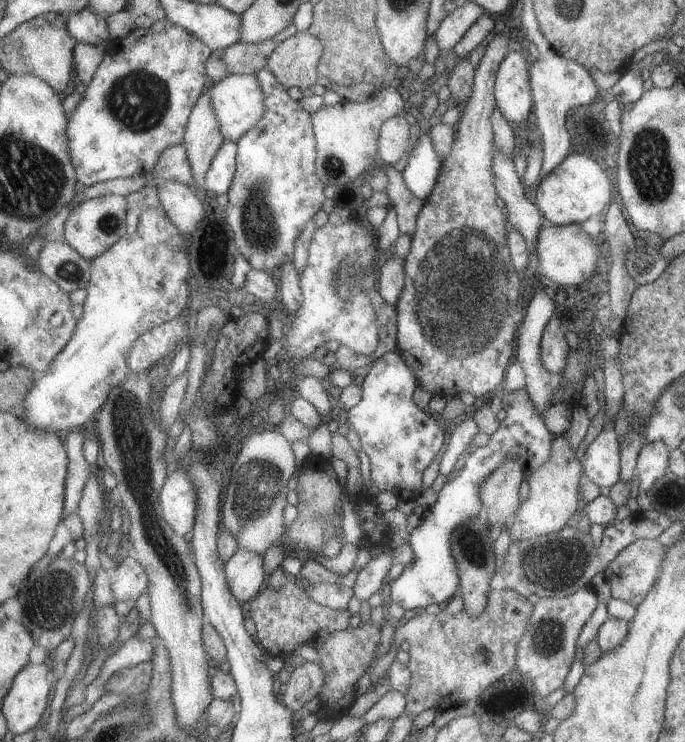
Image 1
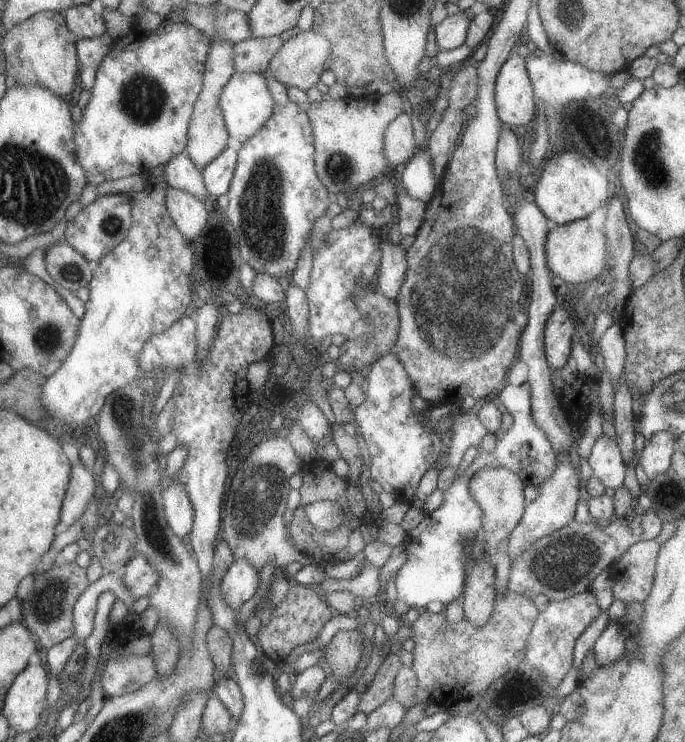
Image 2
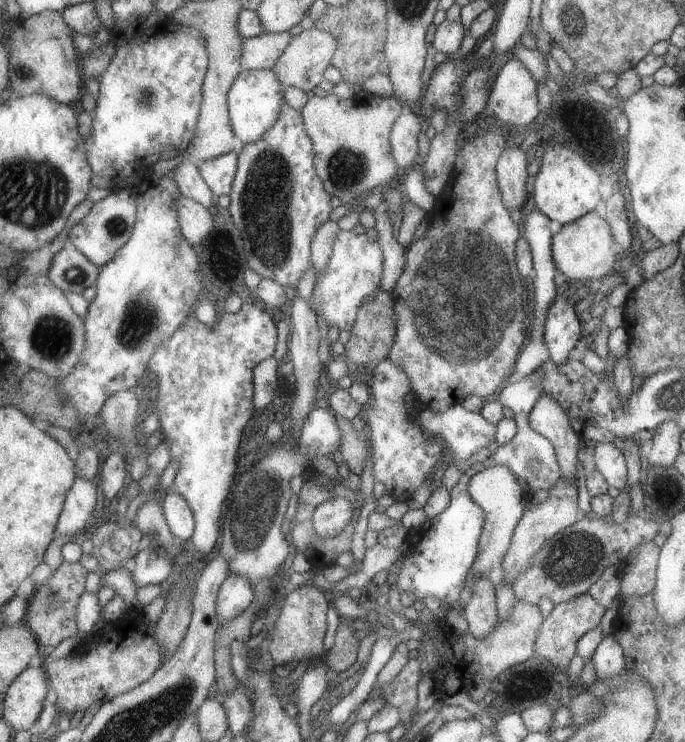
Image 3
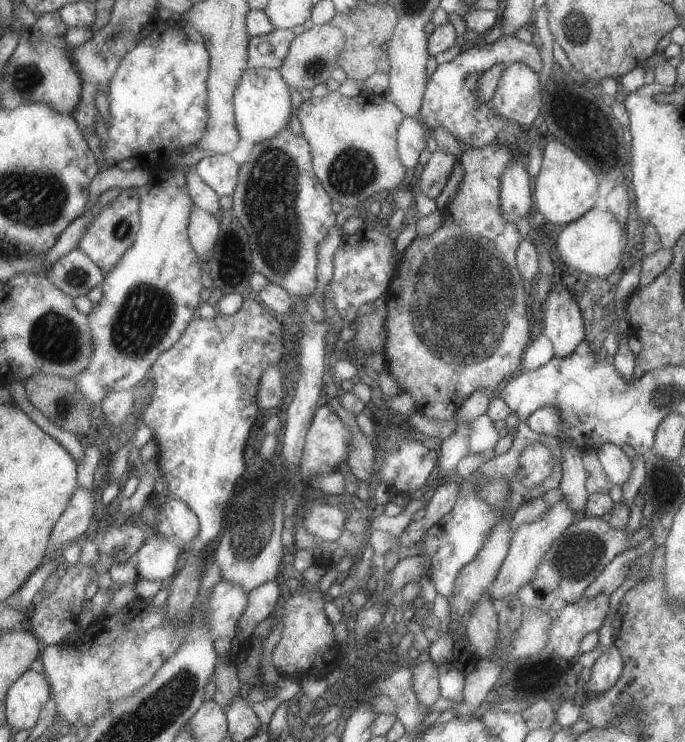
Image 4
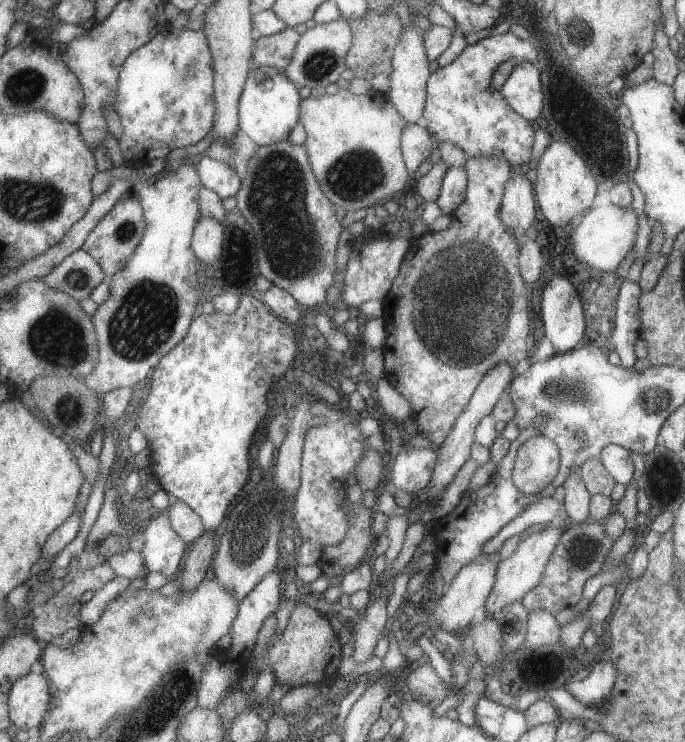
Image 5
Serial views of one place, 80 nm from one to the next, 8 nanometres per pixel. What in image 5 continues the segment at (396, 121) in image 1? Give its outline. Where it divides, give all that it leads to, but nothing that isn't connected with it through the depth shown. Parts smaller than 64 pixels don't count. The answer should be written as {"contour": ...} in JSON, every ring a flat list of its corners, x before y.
{"contour":[[407,125,402,136,402,151,406,160,407,170,413,172,419,168,423,160,429,159,431,149,436,145,433,136,422,125]]}

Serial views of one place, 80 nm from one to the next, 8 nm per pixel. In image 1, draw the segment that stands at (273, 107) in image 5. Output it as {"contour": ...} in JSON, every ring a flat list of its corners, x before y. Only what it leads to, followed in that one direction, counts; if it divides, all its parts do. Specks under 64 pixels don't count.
{"contour":[[230,74,217,84,212,84,209,92,225,140,238,142,265,116,265,92,257,75]]}

